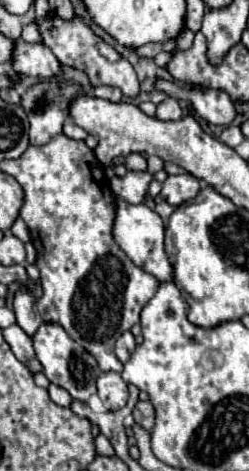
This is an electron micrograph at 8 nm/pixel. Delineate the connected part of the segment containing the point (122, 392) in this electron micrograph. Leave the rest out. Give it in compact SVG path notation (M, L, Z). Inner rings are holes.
M104 372L98 378L98 396L108 410L120 410L128 400L128 386L118 372Z

